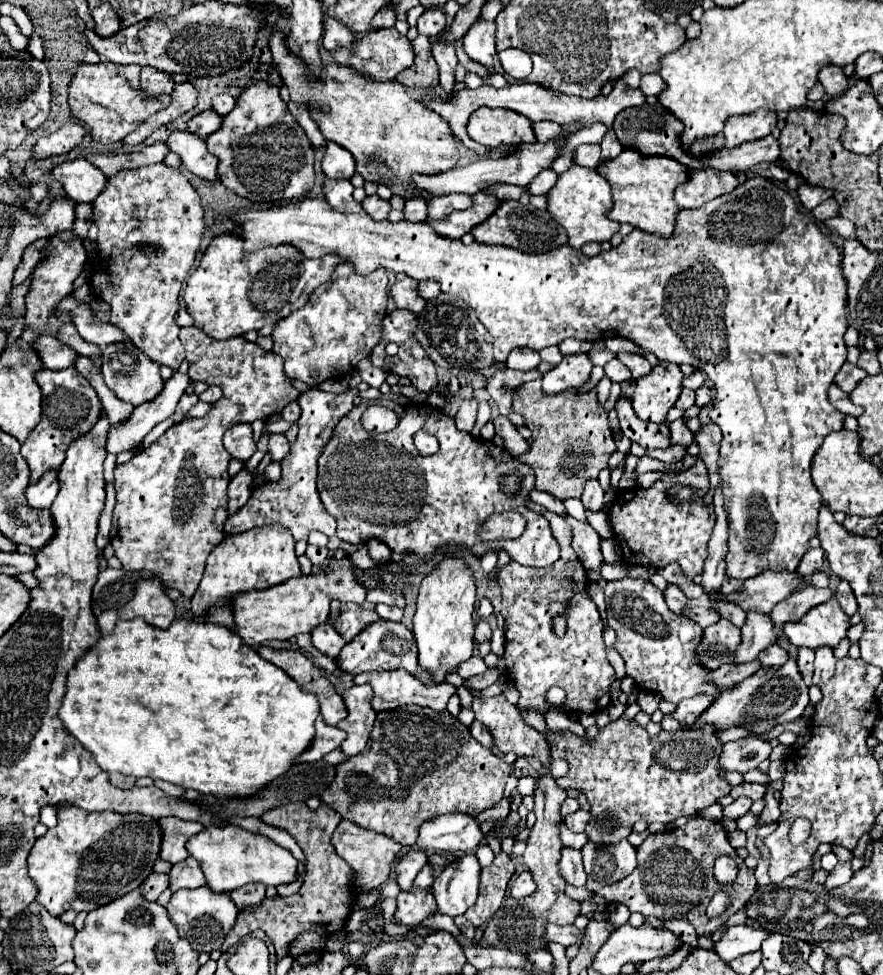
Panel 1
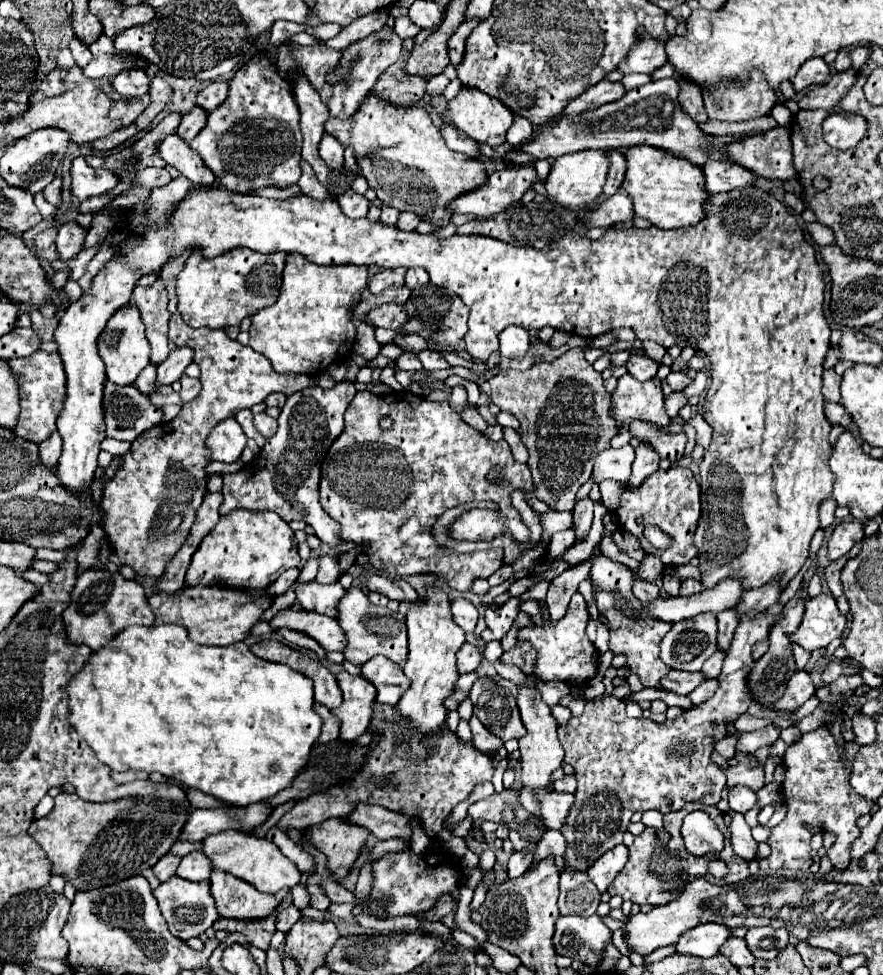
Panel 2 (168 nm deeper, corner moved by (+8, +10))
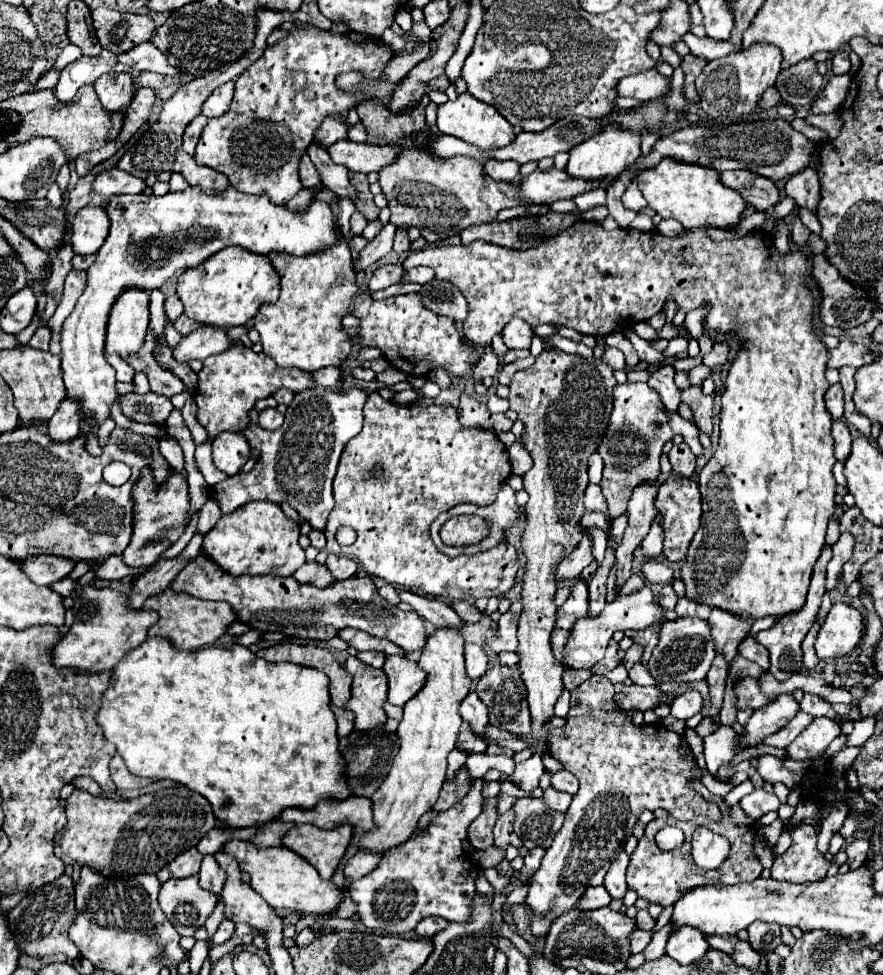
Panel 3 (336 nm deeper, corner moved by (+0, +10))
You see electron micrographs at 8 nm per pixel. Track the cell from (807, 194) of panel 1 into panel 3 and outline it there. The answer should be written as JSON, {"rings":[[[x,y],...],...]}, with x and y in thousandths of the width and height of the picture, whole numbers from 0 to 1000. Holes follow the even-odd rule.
{"rings":[[[901,222],[899,230],[897,230],[897,248],[899,248],[901,252],[908,252],[908,250],[913,250],[915,242],[917,242],[917,236],[915,236],[915,234],[908,230],[908,226]]]}

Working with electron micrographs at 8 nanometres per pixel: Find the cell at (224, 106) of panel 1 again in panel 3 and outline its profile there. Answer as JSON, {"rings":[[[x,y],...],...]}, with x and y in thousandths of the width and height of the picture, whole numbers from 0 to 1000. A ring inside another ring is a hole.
{"rings":[[[256,84],[254,88],[247,88],[247,90],[238,96],[238,101],[231,105],[229,117],[231,117],[233,121],[251,119],[251,117],[260,111],[263,96],[265,96],[265,84]]]}

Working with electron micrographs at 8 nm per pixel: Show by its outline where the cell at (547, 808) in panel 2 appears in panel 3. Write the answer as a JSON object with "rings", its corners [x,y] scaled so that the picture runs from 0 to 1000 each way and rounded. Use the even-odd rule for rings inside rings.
{"rings":[[[623,806],[623,808],[618,808],[618,810],[616,810],[614,821],[616,821],[616,823],[618,823],[618,827],[623,827],[625,831],[641,833],[641,831],[643,831],[643,827],[646,827],[646,823],[648,823],[648,816],[646,816],[646,814],[641,814],[641,812],[630,810],[627,806]]]}

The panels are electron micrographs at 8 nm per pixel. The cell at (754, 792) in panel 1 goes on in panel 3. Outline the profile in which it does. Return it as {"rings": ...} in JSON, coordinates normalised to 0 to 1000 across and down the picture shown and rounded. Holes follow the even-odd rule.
{"rings":[[[865,773],[858,777],[858,794],[863,796],[865,802],[872,802],[872,804],[879,804],[879,802],[888,802],[892,806],[904,804],[904,798],[897,792],[892,792],[879,775],[872,775],[872,773]]]}

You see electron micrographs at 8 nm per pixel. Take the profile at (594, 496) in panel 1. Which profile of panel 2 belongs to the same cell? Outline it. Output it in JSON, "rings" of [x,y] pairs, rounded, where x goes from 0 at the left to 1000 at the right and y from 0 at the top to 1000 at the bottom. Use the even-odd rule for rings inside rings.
{"rings":[[[661,511],[657,515],[652,515],[650,519],[650,546],[652,546],[652,556],[664,554],[668,539],[670,539],[670,513]]]}

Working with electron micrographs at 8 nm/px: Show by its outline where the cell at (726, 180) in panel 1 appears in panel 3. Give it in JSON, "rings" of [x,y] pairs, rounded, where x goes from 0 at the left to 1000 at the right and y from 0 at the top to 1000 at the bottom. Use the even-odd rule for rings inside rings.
{"rings":[[[827,174],[815,178],[815,187],[836,199],[849,209],[854,209],[858,215],[867,217],[872,211],[877,211],[883,205],[881,193],[874,185],[854,178],[849,174]]]}

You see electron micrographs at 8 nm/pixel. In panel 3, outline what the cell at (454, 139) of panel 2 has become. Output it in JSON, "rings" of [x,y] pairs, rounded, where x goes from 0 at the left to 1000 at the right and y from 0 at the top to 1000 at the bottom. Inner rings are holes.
{"rings":[[[553,162],[548,166],[548,174],[553,181],[557,181],[559,185],[569,185],[569,187],[580,187],[587,183],[589,170],[587,166],[559,166],[559,162]]]}

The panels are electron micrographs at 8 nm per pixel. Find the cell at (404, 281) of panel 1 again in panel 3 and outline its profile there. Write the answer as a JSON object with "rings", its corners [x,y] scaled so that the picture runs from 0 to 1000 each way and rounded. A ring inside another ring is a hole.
{"rings":[[[430,273],[424,279],[417,295],[419,295],[419,299],[426,299],[430,295],[437,295],[437,293],[455,289],[455,283],[458,283],[458,275],[455,273]]]}

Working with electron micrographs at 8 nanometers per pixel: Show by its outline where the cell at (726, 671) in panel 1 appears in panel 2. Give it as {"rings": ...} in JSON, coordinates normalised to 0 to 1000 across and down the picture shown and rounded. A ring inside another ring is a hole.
{"rings":[[[759,687],[759,691],[754,691],[747,697],[747,704],[743,704],[743,706],[754,708],[754,710],[763,710],[763,712],[770,712],[770,714],[779,714],[781,708],[786,708],[795,699],[797,699],[795,689],[768,689],[768,687]]]}

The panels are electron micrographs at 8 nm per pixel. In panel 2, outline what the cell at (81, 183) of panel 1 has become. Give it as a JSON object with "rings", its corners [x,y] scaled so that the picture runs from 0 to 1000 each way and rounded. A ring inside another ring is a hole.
{"rings":[[[93,160],[84,162],[79,176],[82,176],[82,199],[88,205],[120,199],[136,187],[136,183],[129,176],[104,172],[97,168],[97,164]]]}

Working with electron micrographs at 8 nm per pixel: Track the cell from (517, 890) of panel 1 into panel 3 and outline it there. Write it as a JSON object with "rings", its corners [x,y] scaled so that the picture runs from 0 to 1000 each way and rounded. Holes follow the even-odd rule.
{"rings":[[[602,870],[602,872],[598,872],[598,876],[593,878],[593,892],[596,894],[607,894],[609,892],[609,888],[612,888],[612,884],[614,884],[614,878],[616,878],[616,870]]]}

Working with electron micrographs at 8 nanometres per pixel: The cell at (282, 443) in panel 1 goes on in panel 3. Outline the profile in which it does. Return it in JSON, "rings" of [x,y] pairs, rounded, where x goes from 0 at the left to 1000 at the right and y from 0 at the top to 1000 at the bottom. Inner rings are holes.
{"rings":[[[301,418],[292,427],[292,435],[299,441],[315,441],[319,437],[319,433],[322,433],[322,427],[313,418]]]}

